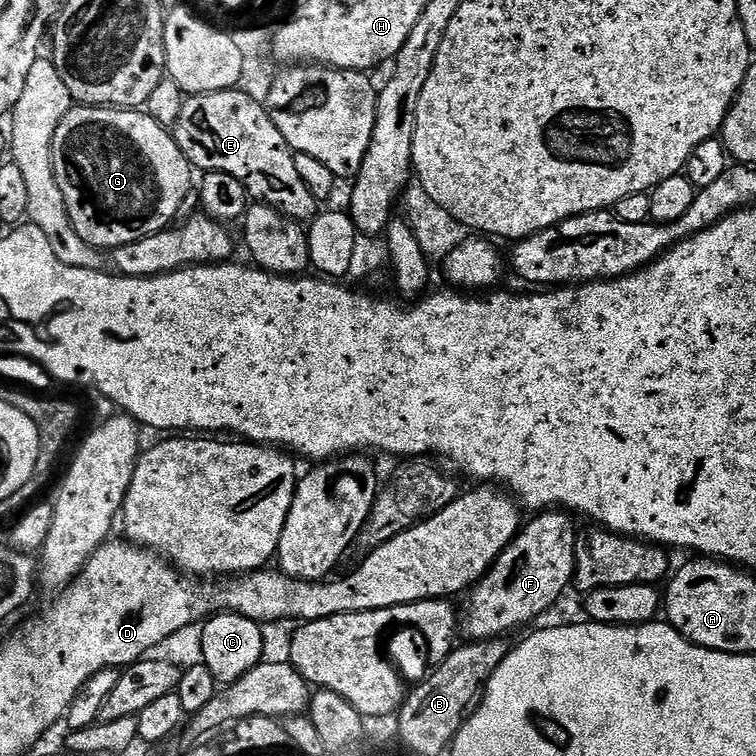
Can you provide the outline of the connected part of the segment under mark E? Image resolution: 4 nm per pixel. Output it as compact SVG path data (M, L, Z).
M234 87L221 92L188 96L182 106L182 114L174 126L176 145L193 169L201 173L221 172L238 178L238 182L242 182L248 192L249 201L270 206L284 216L289 216L291 220L311 221L317 215L318 201L314 194L310 194L310 190L306 190L306 182L302 182L302 177L294 166L296 153L292 151L286 138L282 138L282 130L274 126L267 107L261 101L259 104L250 93L240 91L239 87Z

